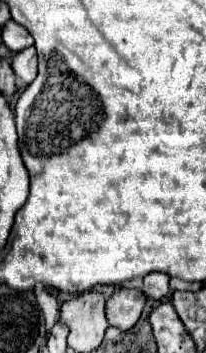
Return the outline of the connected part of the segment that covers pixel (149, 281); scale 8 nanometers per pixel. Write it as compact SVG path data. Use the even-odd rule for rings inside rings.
M151 272L143 278L143 292L153 300L163 300L169 294L169 276L163 272Z

